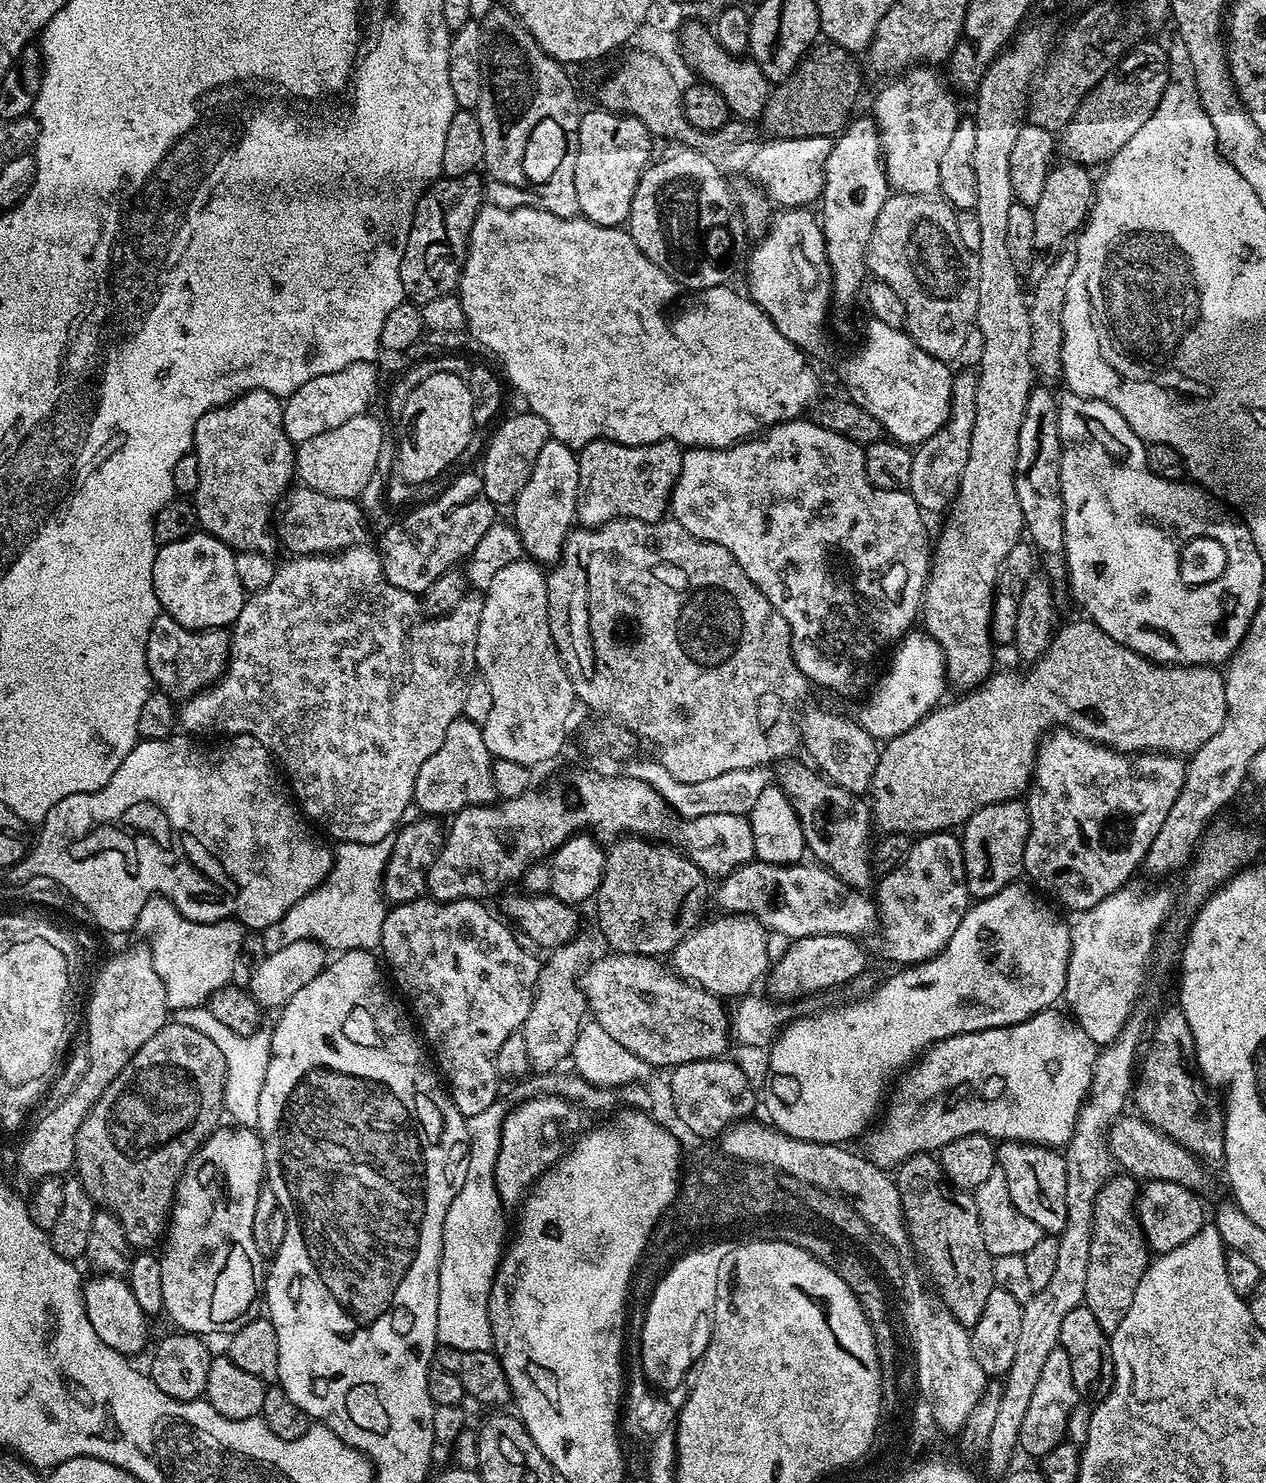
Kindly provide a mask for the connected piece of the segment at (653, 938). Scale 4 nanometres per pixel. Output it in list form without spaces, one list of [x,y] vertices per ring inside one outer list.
[[[631,834],[617,839],[607,849],[604,873],[594,897],[603,943],[609,944],[612,947],[609,949],[616,954],[667,957],[680,941],[676,916],[684,908],[684,896],[696,888],[696,880],[703,875],[696,863],[667,842]]]

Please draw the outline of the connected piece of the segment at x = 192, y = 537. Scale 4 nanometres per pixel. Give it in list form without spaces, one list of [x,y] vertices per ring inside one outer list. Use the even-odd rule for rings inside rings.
[[[203,530],[194,531],[178,542],[161,544],[157,547],[152,567],[152,585],[163,615],[174,618],[174,622],[182,626],[197,630],[227,629],[235,624],[246,599],[242,582],[238,582],[238,574],[234,571],[233,549],[227,548],[218,538]]]

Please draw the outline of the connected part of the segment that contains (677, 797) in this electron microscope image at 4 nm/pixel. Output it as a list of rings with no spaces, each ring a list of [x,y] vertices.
[[[655,758],[630,760],[625,764],[622,772],[627,779],[644,781],[652,789],[658,790],[681,819],[705,817],[706,814],[747,815],[754,806],[756,799],[760,797],[762,790],[766,789],[772,782],[769,774],[771,771],[765,767],[727,771],[726,774],[720,774],[715,778],[708,778],[701,782],[678,782],[676,778],[669,774],[666,766],[662,766],[659,760]]]

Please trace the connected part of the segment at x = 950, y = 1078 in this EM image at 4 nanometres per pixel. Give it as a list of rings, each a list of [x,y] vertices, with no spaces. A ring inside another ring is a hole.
[[[1056,1006],[1045,1008],[1021,1024],[963,1032],[961,1036],[951,1036],[931,1045],[895,1081],[878,1123],[867,1133],[866,1156],[869,1160],[885,1170],[892,1170],[912,1156],[935,1153],[954,1142],[954,1138],[979,1132],[1000,1142],[1023,1140],[1049,1146],[1067,1144],[1076,1128],[1080,1106],[1088,1098],[1098,1045],[1071,1015],[1060,1013],[1058,1009]]]

